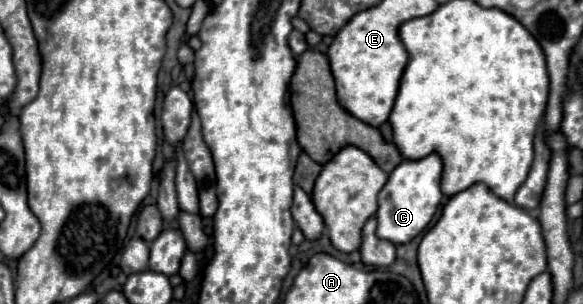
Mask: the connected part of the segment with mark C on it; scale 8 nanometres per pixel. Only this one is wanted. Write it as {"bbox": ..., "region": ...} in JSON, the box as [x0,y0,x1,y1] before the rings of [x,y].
{"bbox":[377,154,443,244],"region":[[[429,154],[417,162],[403,160],[391,174],[383,190],[379,192],[379,210],[377,218],[377,236],[393,244],[405,244],[421,234],[431,222],[435,210],[443,198],[441,192],[441,156]]]}

